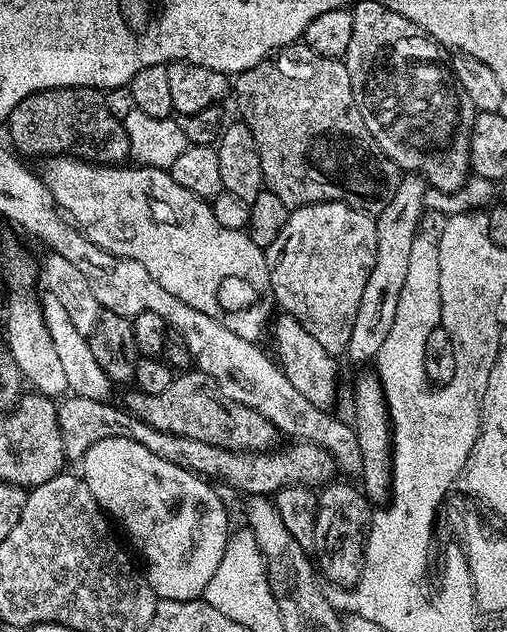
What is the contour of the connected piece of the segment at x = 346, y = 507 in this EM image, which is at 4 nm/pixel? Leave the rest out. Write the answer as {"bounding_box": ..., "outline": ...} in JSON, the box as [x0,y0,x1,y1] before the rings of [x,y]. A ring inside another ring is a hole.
{"bounding_box":[312,482,372,589],"outline":[[[331,482],[317,493],[316,542],[312,556],[316,561],[317,571],[325,579],[327,576],[331,585],[351,589],[364,570],[366,535],[370,533],[372,504],[361,487],[353,488],[350,484],[338,483]]]}

